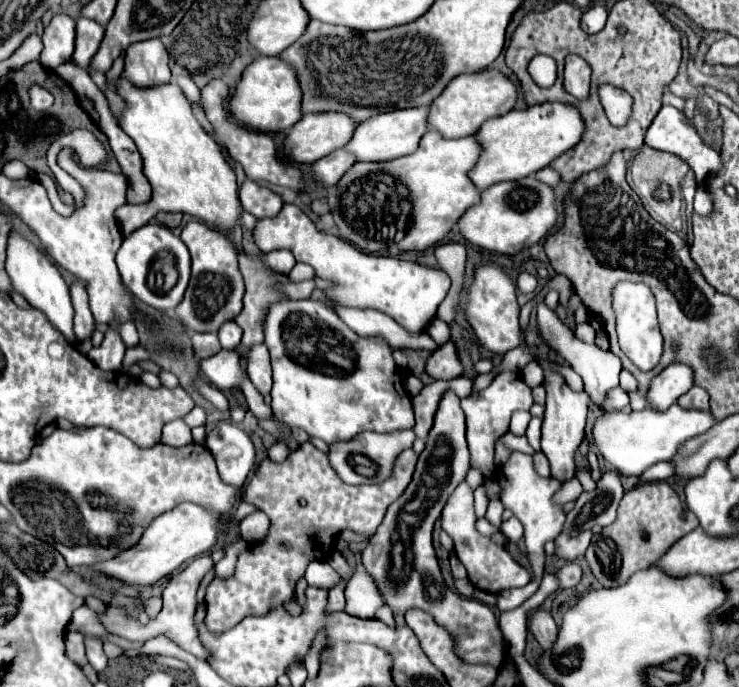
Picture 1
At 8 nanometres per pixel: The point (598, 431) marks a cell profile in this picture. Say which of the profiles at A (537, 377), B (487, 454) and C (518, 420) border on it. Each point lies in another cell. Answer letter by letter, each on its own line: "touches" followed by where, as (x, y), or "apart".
A: apart
B: apart
C: apart

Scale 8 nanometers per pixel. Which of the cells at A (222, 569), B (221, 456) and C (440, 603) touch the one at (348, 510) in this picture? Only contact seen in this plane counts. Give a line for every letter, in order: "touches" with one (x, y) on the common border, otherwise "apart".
A: touches (235, 565)
B: touches (247, 478)
C: touches (398, 497)

